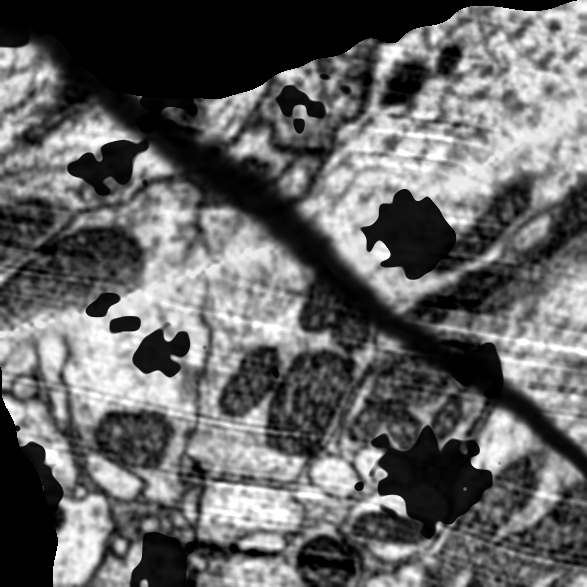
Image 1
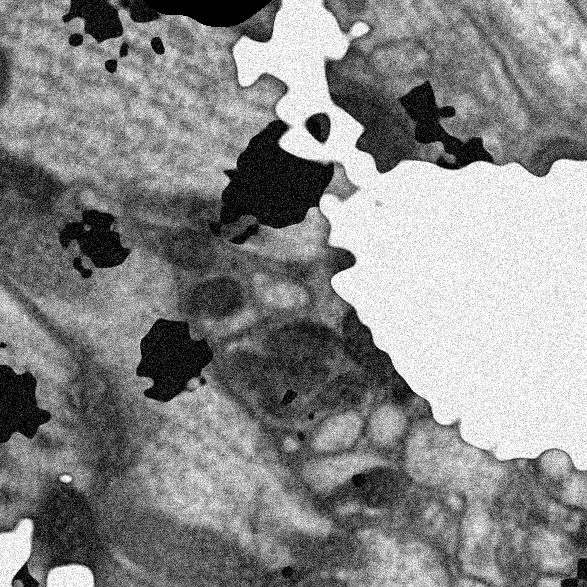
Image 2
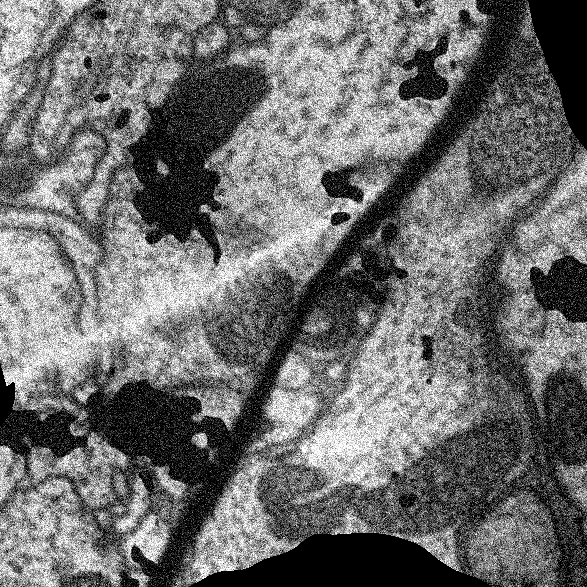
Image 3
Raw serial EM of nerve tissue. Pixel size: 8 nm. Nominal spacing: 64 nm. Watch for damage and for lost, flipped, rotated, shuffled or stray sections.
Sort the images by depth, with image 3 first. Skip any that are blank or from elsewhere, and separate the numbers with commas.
3, 2, 1

